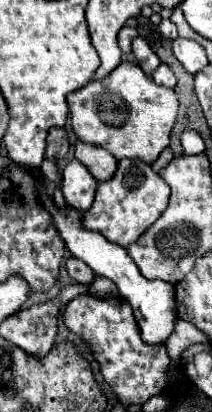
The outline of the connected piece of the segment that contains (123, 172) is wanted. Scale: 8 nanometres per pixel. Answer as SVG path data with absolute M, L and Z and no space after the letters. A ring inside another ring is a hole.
M120 159L118 171L110 181L98 183L94 203L88 211L84 211L84 227L102 233L106 239L128 247L134 243L166 209L170 197L170 189L164 179L152 171L152 167L138 159ZM114 223L122 229L114 229Z

